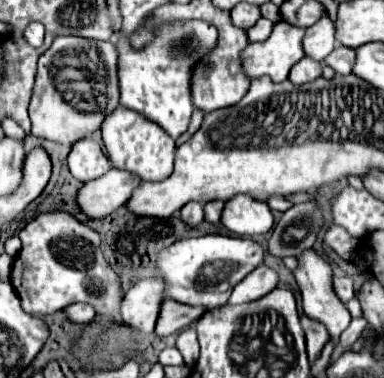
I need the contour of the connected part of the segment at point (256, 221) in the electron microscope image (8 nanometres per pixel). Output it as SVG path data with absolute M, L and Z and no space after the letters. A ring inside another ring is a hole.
M234 195L222 211L222 225L240 237L264 235L272 229L272 223L270 207L248 195Z

